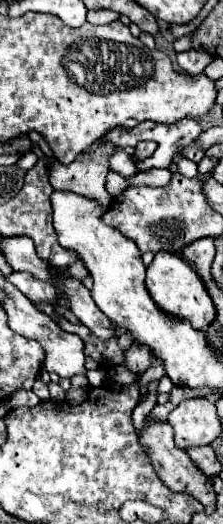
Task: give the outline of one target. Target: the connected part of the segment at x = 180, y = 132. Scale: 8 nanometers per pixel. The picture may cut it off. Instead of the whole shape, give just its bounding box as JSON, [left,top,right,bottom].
[103,119,201,173]

